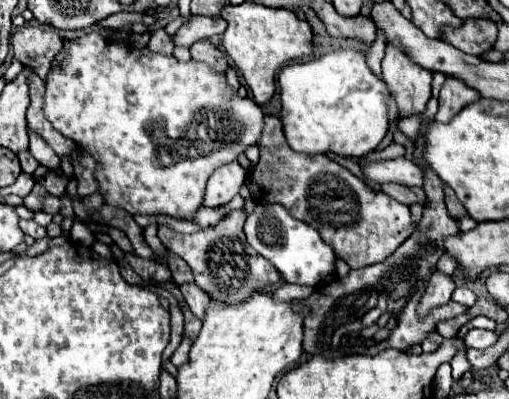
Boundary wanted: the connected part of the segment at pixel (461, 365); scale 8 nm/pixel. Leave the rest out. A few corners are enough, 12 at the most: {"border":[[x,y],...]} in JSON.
{"border":[[459,341],[460,349],[450,361],[452,379],[460,377],[470,371],[470,363],[466,361],[466,349]]}

